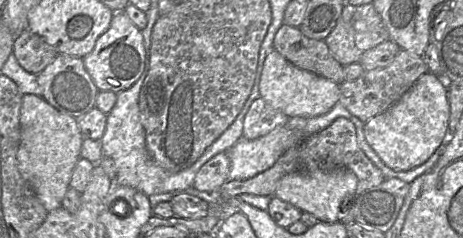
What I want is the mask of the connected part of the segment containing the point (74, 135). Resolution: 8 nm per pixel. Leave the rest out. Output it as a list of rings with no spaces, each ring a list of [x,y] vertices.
[[[22,96],[17,167],[48,213],[62,207],[62,200],[70,187],[72,171],[81,158],[83,138],[75,117],[60,112],[42,96]]]

